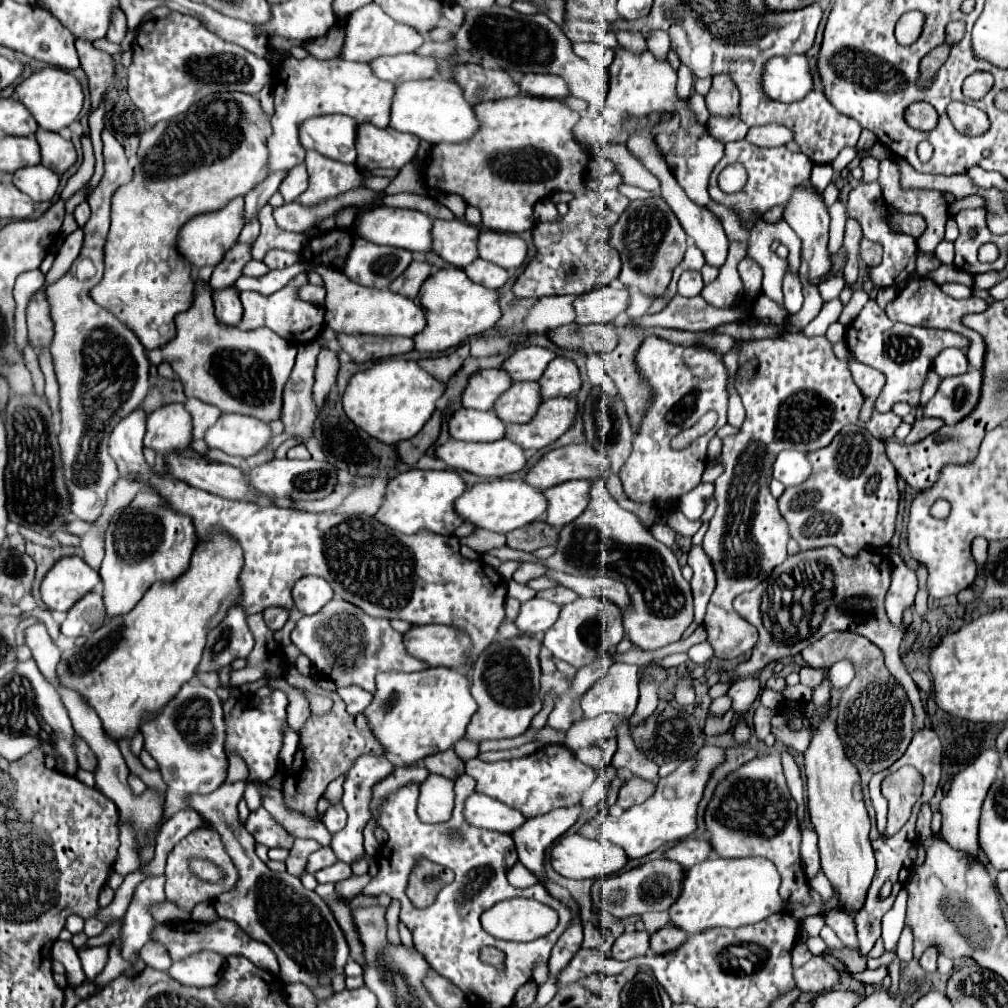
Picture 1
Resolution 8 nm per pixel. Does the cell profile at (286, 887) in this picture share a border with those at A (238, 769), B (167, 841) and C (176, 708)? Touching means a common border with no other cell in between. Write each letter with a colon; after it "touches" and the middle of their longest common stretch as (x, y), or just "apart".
A: touches (237, 780)
B: touches (201, 815)
C: touches (200, 793)

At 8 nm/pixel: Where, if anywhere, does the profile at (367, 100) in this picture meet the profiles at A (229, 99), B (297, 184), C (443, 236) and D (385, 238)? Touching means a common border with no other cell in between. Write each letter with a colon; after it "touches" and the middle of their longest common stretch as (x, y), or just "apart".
A: touches (266, 144)
B: touches (295, 166)
C: apart
D: apart

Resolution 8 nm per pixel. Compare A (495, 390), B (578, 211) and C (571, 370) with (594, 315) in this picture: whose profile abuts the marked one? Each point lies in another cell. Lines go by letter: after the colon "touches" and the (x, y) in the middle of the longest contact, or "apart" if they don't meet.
A: apart
B: touches (590, 291)
C: apart

